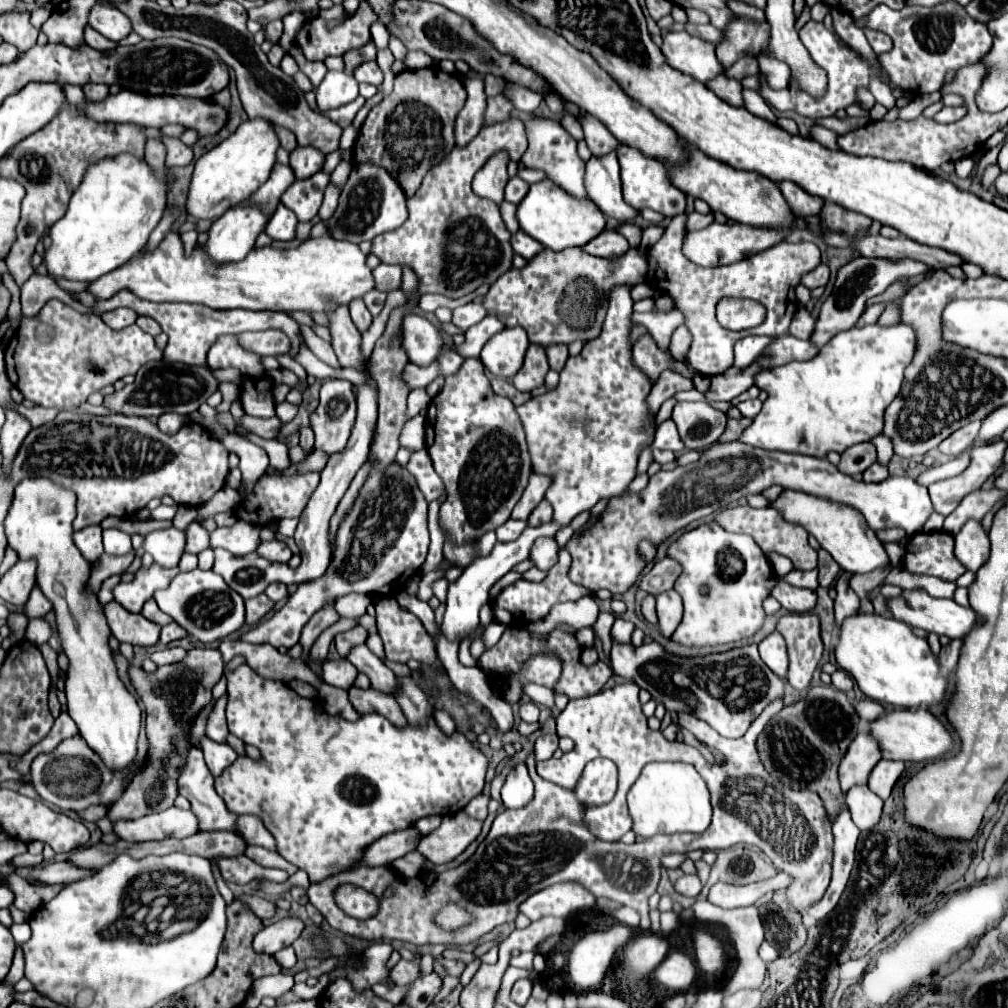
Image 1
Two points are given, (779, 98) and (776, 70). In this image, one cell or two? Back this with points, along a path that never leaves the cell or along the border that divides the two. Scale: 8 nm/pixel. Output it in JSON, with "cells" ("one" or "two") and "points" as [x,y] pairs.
{"cells":"two","points":[[760,72],[766,74],[767,83],[770,85],[770,88],[784,89],[789,86]]}

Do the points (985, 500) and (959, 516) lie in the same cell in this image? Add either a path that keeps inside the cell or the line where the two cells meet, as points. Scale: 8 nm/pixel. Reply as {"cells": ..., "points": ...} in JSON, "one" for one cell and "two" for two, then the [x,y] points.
{"cells":"one","points":[[974,503]]}

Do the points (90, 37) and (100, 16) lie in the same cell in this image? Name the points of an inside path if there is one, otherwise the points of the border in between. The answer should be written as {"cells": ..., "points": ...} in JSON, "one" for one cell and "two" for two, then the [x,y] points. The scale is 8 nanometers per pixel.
{"cells":"two","points":[[88,24],[93,29],[96,29],[99,33],[101,33],[102,36],[107,37],[107,39],[114,41],[116,44]]}

